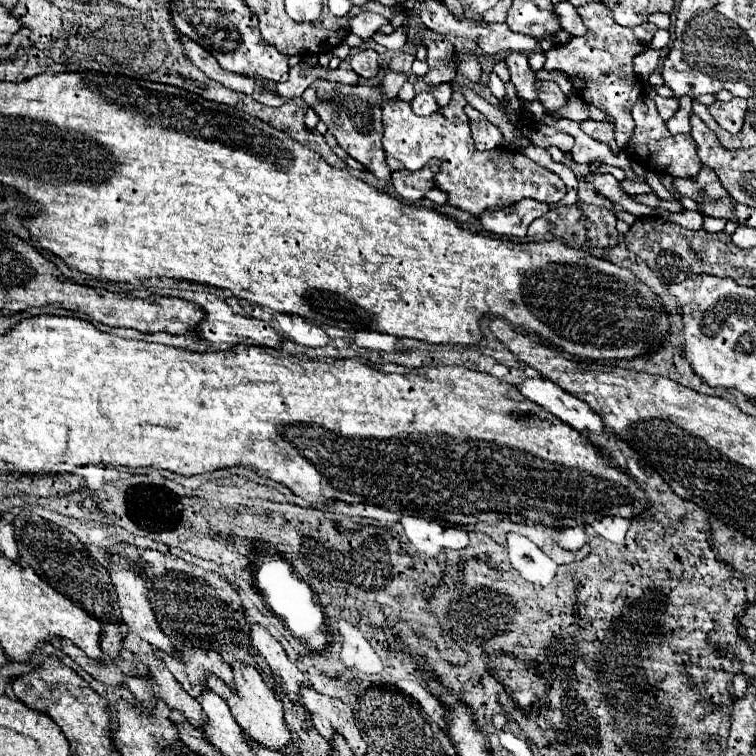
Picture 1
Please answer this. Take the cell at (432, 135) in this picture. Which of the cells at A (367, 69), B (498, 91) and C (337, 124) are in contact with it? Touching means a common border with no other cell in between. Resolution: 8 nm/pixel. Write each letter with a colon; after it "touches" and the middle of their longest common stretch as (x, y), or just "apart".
A: apart
B: apart
C: touches (383, 125)

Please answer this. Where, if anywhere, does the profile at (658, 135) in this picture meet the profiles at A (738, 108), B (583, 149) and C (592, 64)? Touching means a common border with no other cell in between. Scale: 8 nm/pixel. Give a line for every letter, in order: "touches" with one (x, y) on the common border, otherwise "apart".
A: apart
B: touches (627, 155)
C: touches (633, 121)

